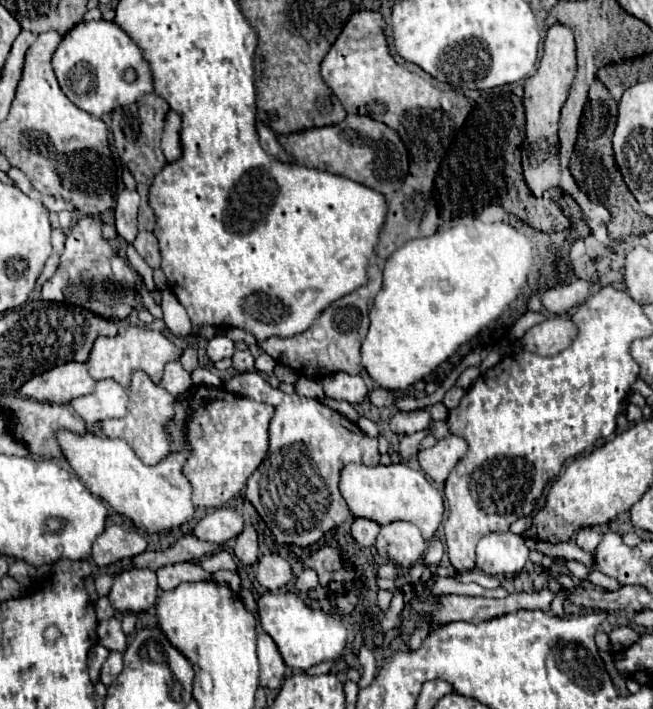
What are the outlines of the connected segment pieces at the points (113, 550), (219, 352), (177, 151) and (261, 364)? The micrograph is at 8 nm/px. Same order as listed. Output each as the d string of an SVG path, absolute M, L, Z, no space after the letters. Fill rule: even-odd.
M110 525L94 541L92 561L98 567L108 567L120 559L128 559L146 551L146 547L148 547L146 533L142 535L140 531L126 531L120 525Z
M216 335L208 341L208 357L212 361L220 361L224 357L232 357L234 353L234 341L226 335Z
M170 111L166 117L164 125L164 135L162 135L162 151L168 161L178 161L182 157L182 143L180 143L180 127L182 119L178 113Z
M262 353L258 359L256 359L256 371L262 371L262 373L272 373L272 369L274 369L274 365L276 365L276 361L270 357L270 355L266 355L266 353Z

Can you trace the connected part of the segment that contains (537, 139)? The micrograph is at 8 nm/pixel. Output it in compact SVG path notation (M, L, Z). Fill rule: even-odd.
M552 25L548 29L546 41L544 41L544 53L538 65L538 71L526 79L524 85L524 107L526 107L526 141L522 145L522 167L524 167L524 179L530 187L530 191L536 197L542 197L546 189L558 187L565 193L576 199L580 205L586 223L590 229L606 225L610 221L610 211L602 205L592 203L584 192L580 190L570 171L562 169L560 157L558 157L558 119L560 109L566 103L572 79L576 75L576 47L574 47L574 35L564 25Z

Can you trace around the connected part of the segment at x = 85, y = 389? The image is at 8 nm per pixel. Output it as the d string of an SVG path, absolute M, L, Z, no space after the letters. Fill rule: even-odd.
M70 361L66 365L58 365L38 377L32 377L30 381L26 381L26 385L22 385L20 393L26 397L32 397L36 401L48 401L48 403L70 403L72 399L80 397L80 395L90 395L96 389L96 379L90 377L86 363L76 363Z

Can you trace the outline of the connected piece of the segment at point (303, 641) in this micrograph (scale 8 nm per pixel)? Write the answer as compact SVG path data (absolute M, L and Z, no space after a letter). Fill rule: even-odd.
M266 593L258 599L262 629L274 639L284 663L292 671L306 671L322 661L338 659L344 653L348 631L336 611L316 609L296 593Z

